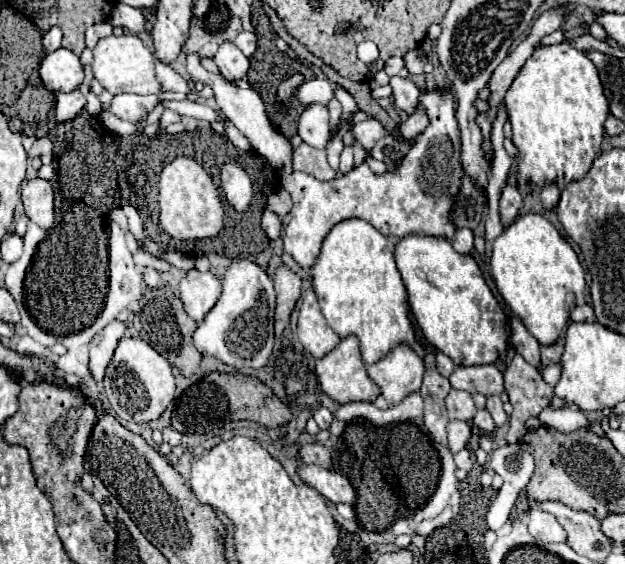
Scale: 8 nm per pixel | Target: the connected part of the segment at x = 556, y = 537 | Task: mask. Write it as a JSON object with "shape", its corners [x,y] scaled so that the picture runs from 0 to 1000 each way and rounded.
{"shape":[[[864,897],[848,901],[848,908],[845,908],[845,940],[867,965],[902,961],[906,957],[906,943],[893,929],[893,922],[883,911],[870,908]]]}

